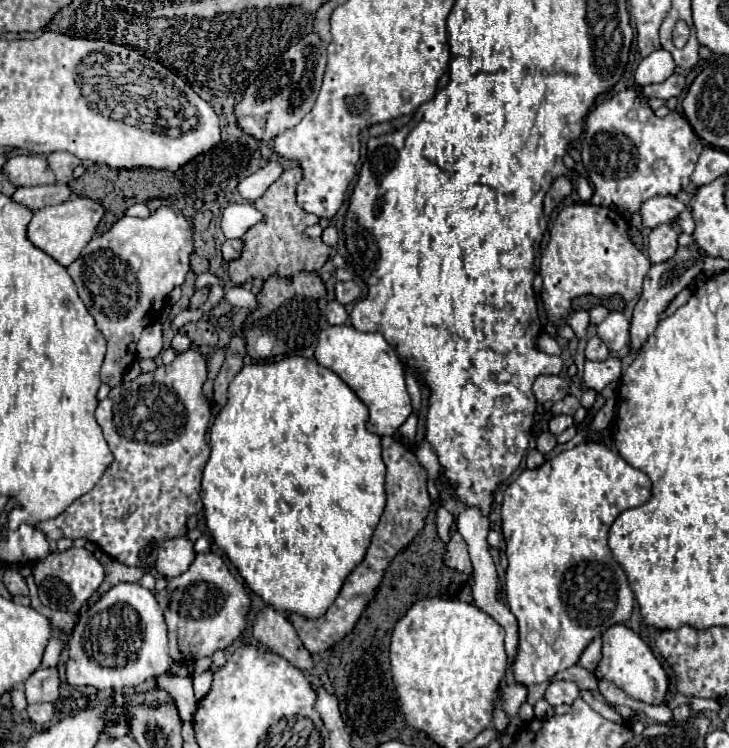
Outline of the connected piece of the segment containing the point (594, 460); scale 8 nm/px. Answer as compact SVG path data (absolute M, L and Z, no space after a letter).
M584 442L584 444L574 446L572 450L560 452L558 456L546 460L542 466L538 466L534 470L526 468L514 482L508 484L508 488L504 492L504 502L502 502L502 508L500 508L500 516L502 516L502 534L504 534L504 542L506 542L506 558L508 558L506 600L508 600L508 606L510 606L512 614L518 618L518 626L520 626L520 644L518 644L518 654L516 654L516 660L514 660L514 666L512 666L516 682L522 682L524 686L532 686L532 684L542 684L546 680L552 680L556 672L574 666L578 662L580 654L584 652L584 648L596 636L600 636L612 624L624 624L630 618L632 608L634 608L634 592L628 586L628 578L626 578L624 570L614 560L614 556L612 556L612 552L608 548L608 530L610 530L612 522L624 510L648 502L650 494L652 494L652 484L650 484L650 478L642 470L632 468L628 462L622 460L622 456L618 452L610 450L604 444L596 444L596 442Z

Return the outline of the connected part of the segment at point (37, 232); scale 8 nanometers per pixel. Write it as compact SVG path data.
M70 196L66 202L56 204L56 206L48 206L48 208L38 208L28 224L28 240L40 248L42 252L46 252L48 256L52 256L56 262L60 262L62 266L70 266L82 252L82 248L90 242L90 238L96 232L96 226L100 222L100 218L104 216L104 206L84 198L84 196Z

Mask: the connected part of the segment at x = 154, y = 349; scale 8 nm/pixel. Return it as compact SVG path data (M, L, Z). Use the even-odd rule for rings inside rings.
M154 322L144 328L140 342L138 342L138 356L140 358L156 358L162 350L162 324Z

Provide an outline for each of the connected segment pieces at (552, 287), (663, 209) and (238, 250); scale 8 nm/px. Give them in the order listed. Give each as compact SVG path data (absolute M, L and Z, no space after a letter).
M594 204L566 206L550 228L550 242L540 260L544 280L540 298L548 314L546 332L552 338L558 336L558 328L572 314L572 300L582 294L600 298L620 294L624 300L638 298L650 266L650 260L630 242L628 222L616 210Z
M656 196L642 204L642 222L646 228L656 228L658 224L674 224L680 216L680 212L686 210L686 204L682 204L674 196Z
M234 238L234 240L226 240L222 244L222 258L226 262L232 262L232 260L238 260L240 254L242 254L242 248L244 248L244 242L242 238Z

